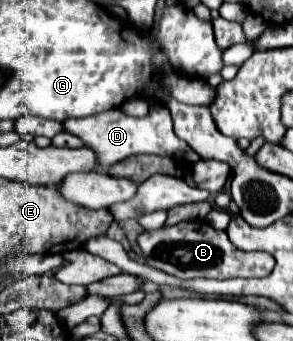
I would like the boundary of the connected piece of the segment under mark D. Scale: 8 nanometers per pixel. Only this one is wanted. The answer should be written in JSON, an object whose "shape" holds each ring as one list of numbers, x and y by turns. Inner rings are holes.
{"shape":[[117,108,117,110,107,110,99,116,65,120,63,126,67,132,79,136,85,142,85,146,97,152,99,164,103,168,107,168,109,164,117,164,119,160,125,160,129,156,137,156,137,154,155,154,155,156,167,156,173,160,181,158,181,140,173,132,169,110,151,108,147,116,133,118,133,116,125,116]]}

